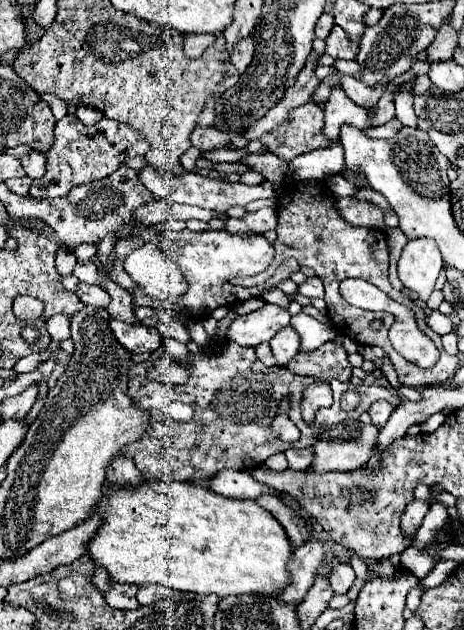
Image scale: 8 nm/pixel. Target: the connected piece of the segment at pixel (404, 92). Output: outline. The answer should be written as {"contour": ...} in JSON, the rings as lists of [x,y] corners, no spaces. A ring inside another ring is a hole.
{"contour":[[[396,85],[396,97],[394,97],[394,103],[396,103],[396,117],[404,123],[404,125],[416,125],[416,115],[414,115],[414,109],[412,109],[412,101],[414,101],[414,95],[412,95],[412,89],[404,89],[402,85]]]}

